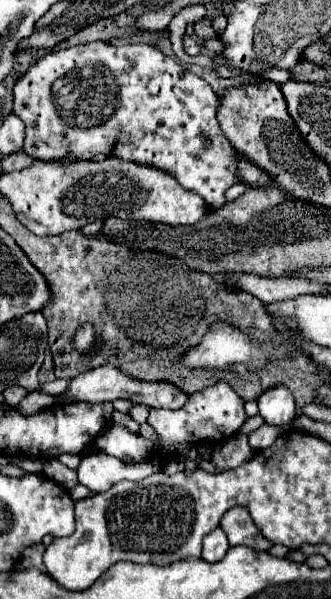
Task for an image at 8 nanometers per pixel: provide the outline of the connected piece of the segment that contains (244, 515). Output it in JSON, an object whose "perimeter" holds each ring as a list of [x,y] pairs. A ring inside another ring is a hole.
{"perimeter":[[[241,506],[231,508],[229,512],[225,512],[219,526],[225,530],[231,546],[249,544],[249,548],[259,550],[259,552],[269,550],[269,548],[273,546],[269,540],[265,540],[265,538],[261,536],[261,532],[259,532],[257,526],[253,524],[249,512],[247,512],[245,508],[241,508]]]}

